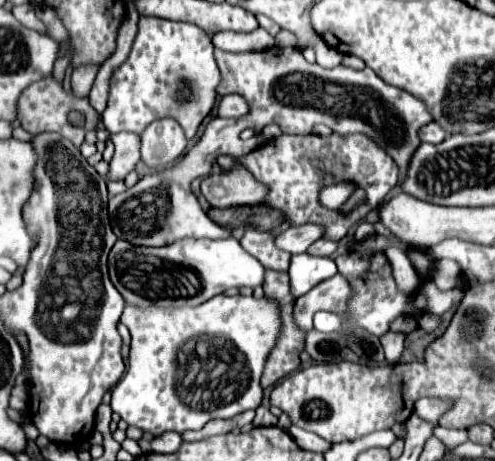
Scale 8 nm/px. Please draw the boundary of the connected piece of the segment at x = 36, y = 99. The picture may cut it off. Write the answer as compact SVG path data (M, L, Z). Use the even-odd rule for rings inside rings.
M52 75L32 83L30 87L26 87L18 99L18 105L16 105L16 117L20 121L20 125L28 131L28 133L40 133L40 131L54 131L54 133L60 133L64 135L66 139L70 139L76 147L82 145L84 141L84 135L86 131L96 131L96 125L98 125L98 119L100 115L92 109L92 105L88 103L88 97L82 97L78 99L74 95L74 91L64 91L62 83L58 83ZM72 109L78 109L84 113L86 117L86 125L84 127L72 127L68 123L68 111Z

